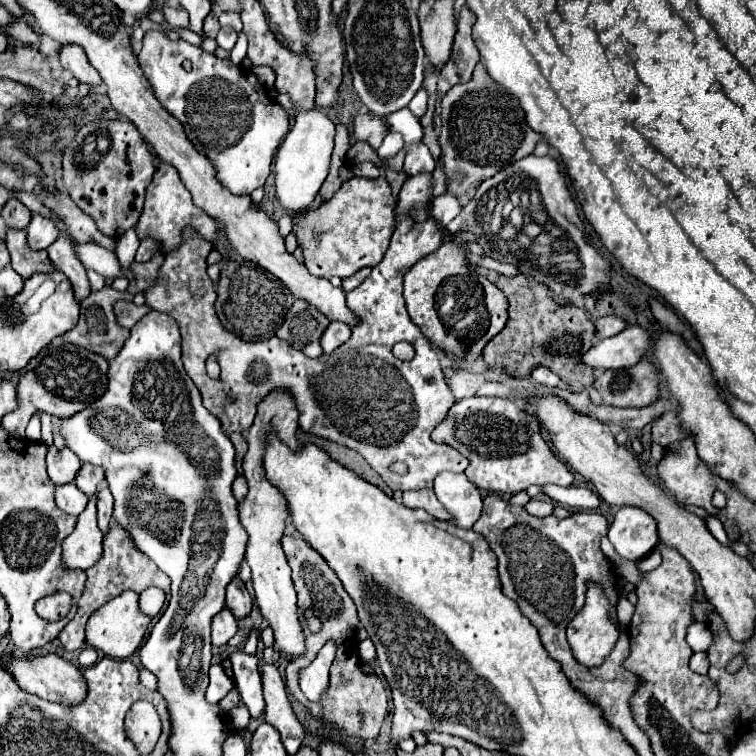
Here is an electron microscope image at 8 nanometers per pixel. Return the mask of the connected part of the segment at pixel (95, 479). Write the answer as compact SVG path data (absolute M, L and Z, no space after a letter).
M83 464L77 478L75 478L75 484L79 490L83 490L87 496L93 496L97 492L97 484L103 480L103 468L99 466L93 466L93 464Z

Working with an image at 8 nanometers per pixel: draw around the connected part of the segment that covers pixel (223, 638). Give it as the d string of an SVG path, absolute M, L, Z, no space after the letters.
M223 608L223 612L219 612L213 618L213 626L211 626L211 636L213 636L213 646L225 646L237 632L237 620L233 618L231 610Z

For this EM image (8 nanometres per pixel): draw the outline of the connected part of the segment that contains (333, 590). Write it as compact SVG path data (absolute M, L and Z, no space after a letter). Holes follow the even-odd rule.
M283 538L281 544L283 544L283 550L285 550L287 562L293 570L293 584L295 584L295 590L297 590L297 606L299 606L299 622L303 626L303 636L305 636L305 652L299 658L291 660L285 668L287 688L323 724L339 726L349 736L359 736L363 740L377 738L379 728L383 724L383 718L387 716L387 694L385 694L385 688L383 688L381 680L375 674L363 674L361 672L361 664L359 664L359 656L357 656L357 638L355 638L357 624L359 624L357 608L355 608L353 600L349 598L349 594L345 592L337 574L327 566L327 562L321 558L321 554L315 552L305 540ZM305 608L313 608L315 614L321 618L323 628L321 628L319 634L309 632L309 628L303 620L303 610ZM329 640L333 640L335 646L337 646L335 660L331 664L331 672L329 672L329 686L327 686L327 692L323 694L321 702L309 702L303 696L303 692L299 690L297 672L299 672L299 668L311 664L315 654Z

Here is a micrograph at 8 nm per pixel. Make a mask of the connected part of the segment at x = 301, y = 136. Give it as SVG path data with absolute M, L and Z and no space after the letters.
M319 108L297 114L295 124L287 132L275 154L275 196L285 212L305 212L313 204L317 192L321 190L329 174L333 138L335 124Z

